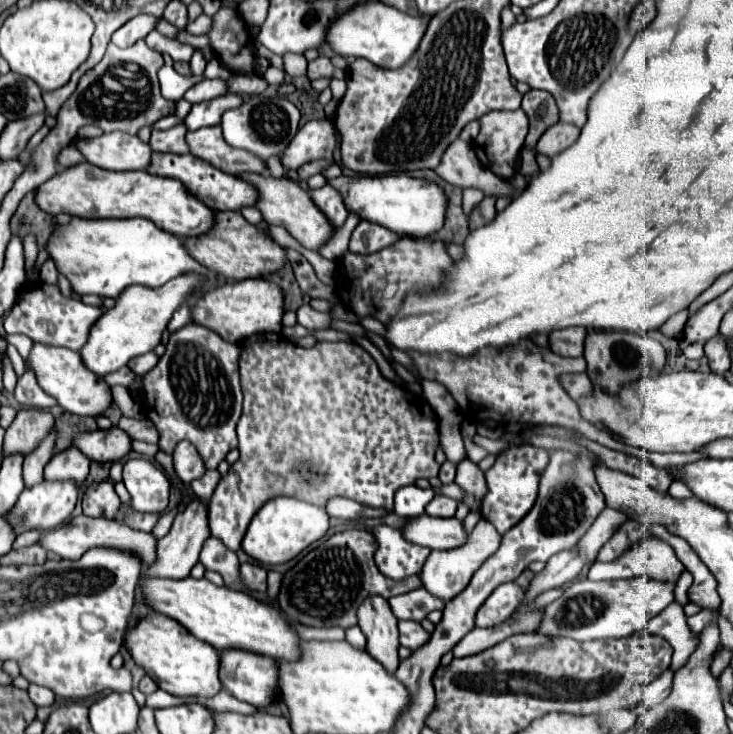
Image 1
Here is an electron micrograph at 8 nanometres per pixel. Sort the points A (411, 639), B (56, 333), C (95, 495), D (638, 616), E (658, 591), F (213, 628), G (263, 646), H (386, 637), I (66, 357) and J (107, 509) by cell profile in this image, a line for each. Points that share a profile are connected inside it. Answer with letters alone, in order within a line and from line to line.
A
B
C J
D E
F G
H
I

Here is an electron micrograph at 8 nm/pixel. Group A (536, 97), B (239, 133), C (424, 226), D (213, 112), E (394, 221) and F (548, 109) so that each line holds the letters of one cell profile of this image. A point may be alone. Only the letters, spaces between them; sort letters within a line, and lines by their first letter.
A F
B
C E
D

